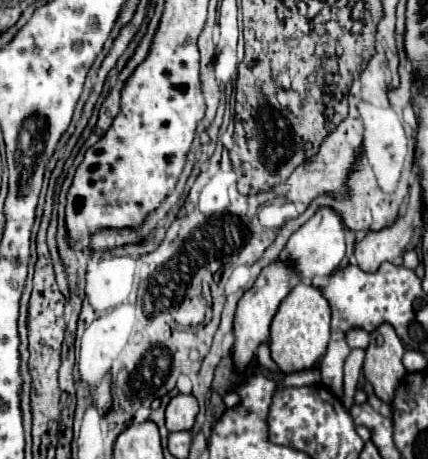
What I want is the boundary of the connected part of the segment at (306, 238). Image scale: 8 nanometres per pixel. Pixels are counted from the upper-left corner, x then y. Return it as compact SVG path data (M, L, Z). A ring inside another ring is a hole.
M320 208L298 232L290 236L286 242L286 258L292 262L296 274L300 278L314 278L314 276L330 276L340 260L344 258L344 226L340 216L336 216L330 208Z

